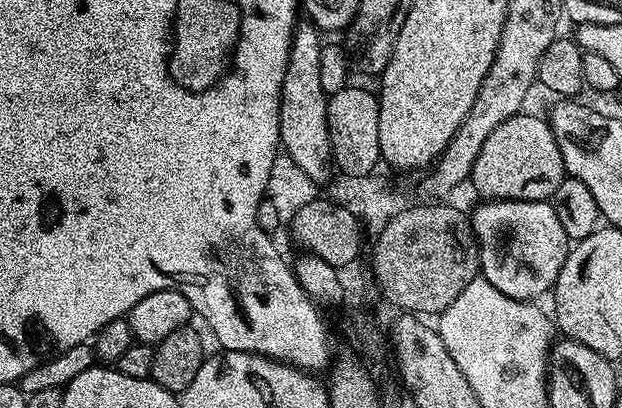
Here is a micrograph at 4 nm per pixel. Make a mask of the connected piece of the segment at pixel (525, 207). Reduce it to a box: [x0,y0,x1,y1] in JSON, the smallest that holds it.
[470,198,569,300]

